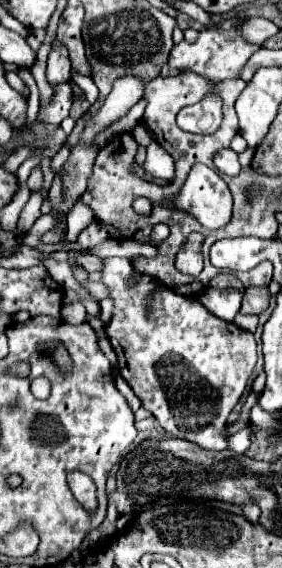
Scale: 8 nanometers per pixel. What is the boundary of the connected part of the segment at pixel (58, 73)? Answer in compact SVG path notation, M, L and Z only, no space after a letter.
M57 47L49 53L49 63L47 63L47 81L51 87L59 83L67 83L71 77L71 61L63 47Z

